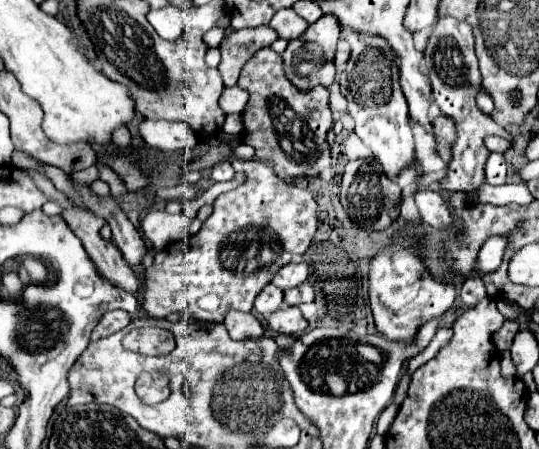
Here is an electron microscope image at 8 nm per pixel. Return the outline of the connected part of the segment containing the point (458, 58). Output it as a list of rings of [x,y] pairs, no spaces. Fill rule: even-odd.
[[[444,17],[440,19],[428,37],[428,47],[424,51],[426,63],[430,67],[430,83],[432,83],[432,95],[442,109],[442,115],[450,117],[456,123],[456,141],[452,145],[452,159],[448,163],[446,177],[440,179],[442,191],[462,191],[472,193],[480,189],[484,183],[484,165],[488,159],[488,149],[484,145],[484,139],[488,135],[504,133],[502,127],[498,127],[488,115],[484,115],[476,105],[476,95],[482,89],[478,59],[474,55],[474,35],[472,27],[464,21]]]

